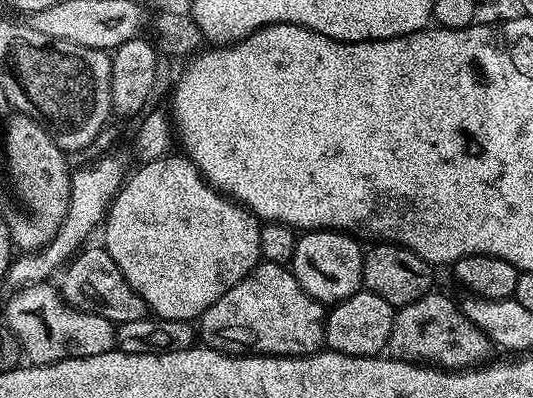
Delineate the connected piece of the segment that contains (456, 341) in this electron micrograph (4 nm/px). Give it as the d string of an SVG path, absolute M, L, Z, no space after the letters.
M437 292L401 307L394 315L388 354L399 362L416 362L431 368L461 372L485 363L490 350L490 339L462 315L459 303Z

